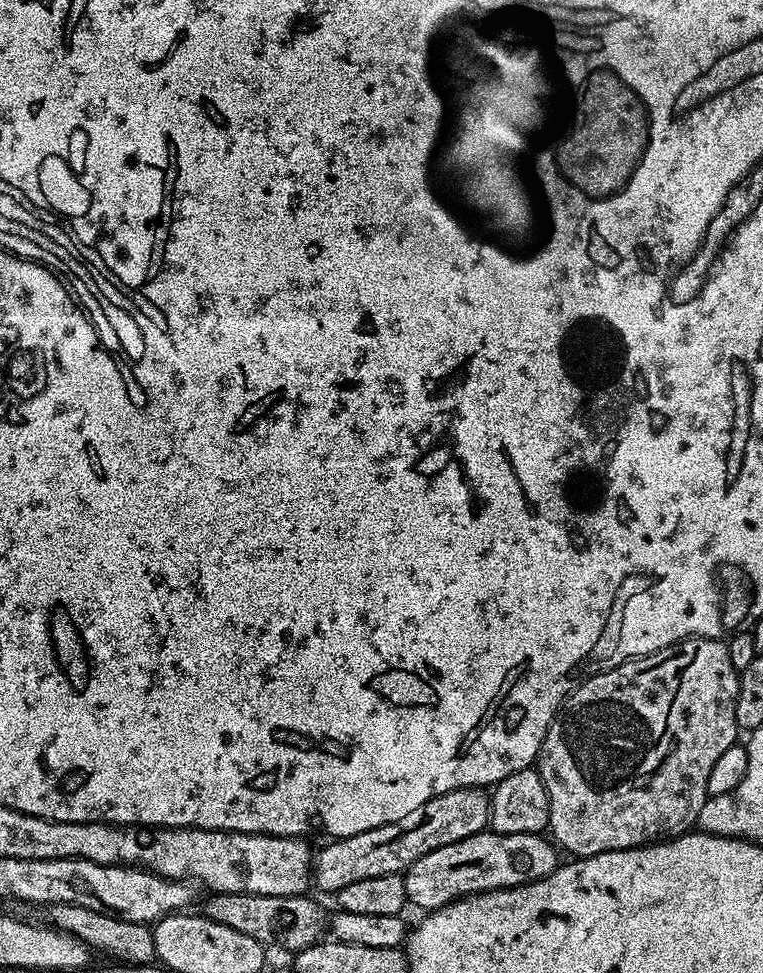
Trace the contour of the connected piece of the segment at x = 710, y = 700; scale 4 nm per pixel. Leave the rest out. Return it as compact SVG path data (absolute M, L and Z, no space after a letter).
M693 638L679 640L676 644L666 646L649 656L638 656L634 660L608 668L605 672L598 672L579 684L552 719L552 725L542 742L538 757L538 771L548 791L550 802L548 828L550 833L552 832L551 839L563 851L565 848L566 851L572 852L568 854L573 857L583 858L623 848L640 848L644 844L674 840L686 832L693 831L697 827L698 814L702 814L702 806L709 798L710 770L714 770L714 762L718 762L718 757L724 751L730 750L730 746L738 740L734 706L738 698L739 681L740 674L734 662L730 662L728 645L723 639Z

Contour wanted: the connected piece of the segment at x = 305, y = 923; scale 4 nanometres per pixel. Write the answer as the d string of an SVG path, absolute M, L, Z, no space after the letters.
M221 892L209 895L209 900L202 908L202 915L214 922L222 922L222 926L230 926L232 930L238 930L242 934L250 934L259 944L271 946L281 944L289 954L302 951L312 944L322 940L326 932L326 916L324 920L324 908L316 900L311 900L311 895L303 896L267 896L266 894L246 894L245 892Z

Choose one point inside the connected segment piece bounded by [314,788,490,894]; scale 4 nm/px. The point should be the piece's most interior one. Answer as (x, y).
(391, 849)

